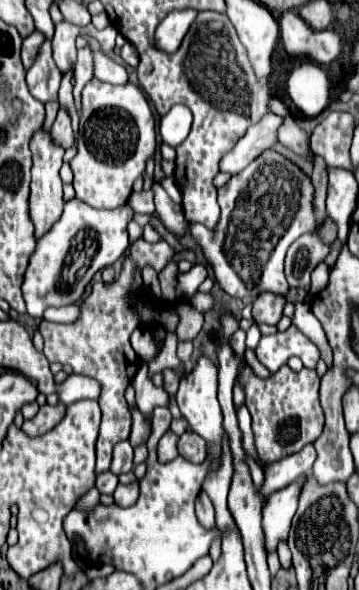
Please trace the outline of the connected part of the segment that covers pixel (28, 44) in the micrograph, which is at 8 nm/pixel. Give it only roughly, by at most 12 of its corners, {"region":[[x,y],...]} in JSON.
{"region":[[34,31],[22,41],[22,65],[32,67],[46,37]]}

